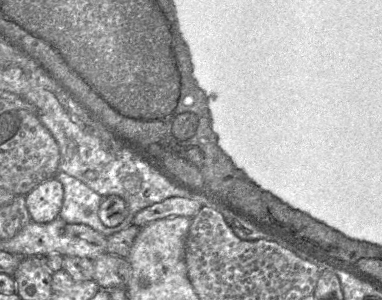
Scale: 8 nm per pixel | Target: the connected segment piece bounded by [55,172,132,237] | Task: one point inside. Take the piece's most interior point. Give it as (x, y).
(81, 204)

